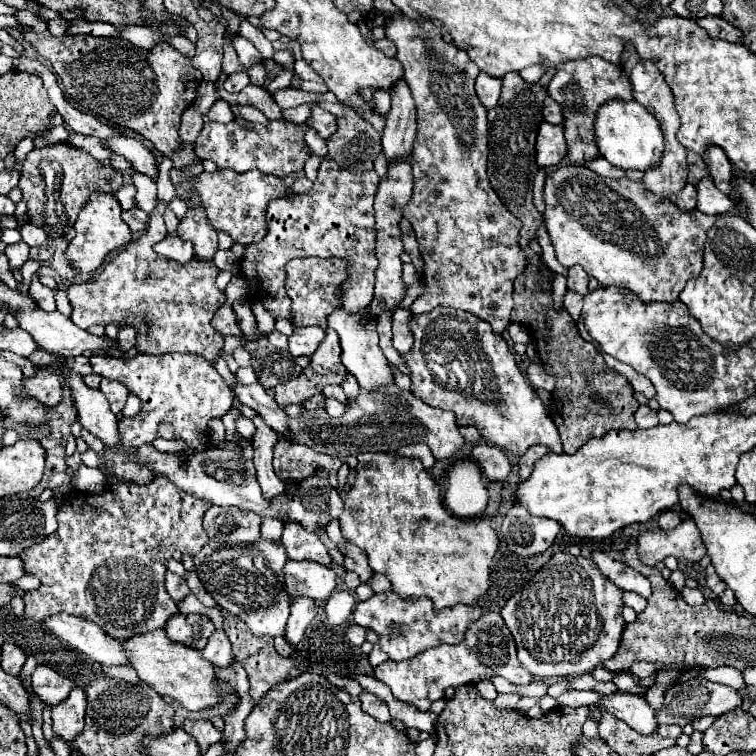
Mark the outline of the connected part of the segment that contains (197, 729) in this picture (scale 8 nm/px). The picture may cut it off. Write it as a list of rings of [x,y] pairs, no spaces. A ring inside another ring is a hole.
[[[185,721],[183,729],[189,735],[193,735],[193,739],[197,741],[201,753],[207,753],[207,749],[211,745],[219,743],[219,739],[221,739],[221,731],[217,731],[211,721]]]

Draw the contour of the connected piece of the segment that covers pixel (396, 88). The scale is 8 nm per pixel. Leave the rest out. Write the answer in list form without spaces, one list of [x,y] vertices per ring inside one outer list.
[[[397,81],[391,89],[393,107],[385,117],[385,131],[381,137],[383,151],[387,159],[395,159],[401,155],[409,155],[413,149],[415,133],[417,133],[417,111],[413,105],[413,95],[407,81]]]

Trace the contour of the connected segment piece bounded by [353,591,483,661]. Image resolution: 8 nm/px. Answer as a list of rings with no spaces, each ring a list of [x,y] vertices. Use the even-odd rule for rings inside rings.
[[[377,593],[367,601],[357,603],[353,611],[353,621],[357,625],[365,625],[367,629],[373,629],[379,635],[381,649],[389,655],[393,661],[405,661],[415,657],[417,653],[443,645],[443,643],[461,643],[465,639],[465,633],[477,617],[483,615],[483,609],[479,605],[455,605],[453,609],[441,609],[435,611],[433,603],[427,597],[397,597],[397,593]]]

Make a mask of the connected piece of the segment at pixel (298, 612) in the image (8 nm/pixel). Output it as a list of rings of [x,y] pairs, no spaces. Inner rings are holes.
[[[297,597],[297,599],[291,601],[291,615],[289,615],[289,621],[287,621],[285,639],[293,649],[303,639],[303,633],[305,633],[307,625],[311,623],[311,619],[315,617],[315,613],[317,613],[317,609],[315,609],[315,601],[313,599]]]

